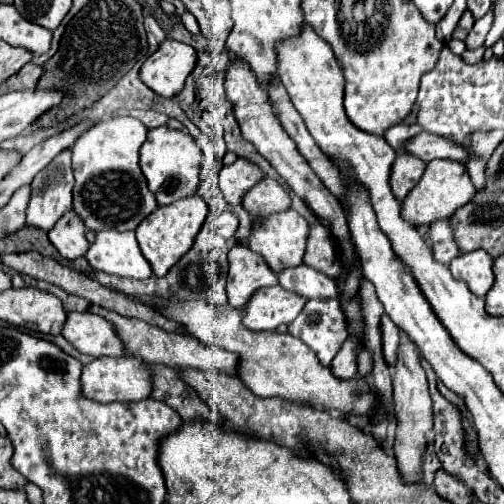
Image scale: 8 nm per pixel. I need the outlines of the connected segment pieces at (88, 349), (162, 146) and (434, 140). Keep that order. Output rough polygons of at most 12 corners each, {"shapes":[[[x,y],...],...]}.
{"shapes":[[[69,311],[61,335],[91,357],[119,357],[113,325],[91,311]],[[169,127],[147,133],[141,171],[159,205],[199,185],[201,149]],[[433,133],[411,137],[403,153],[465,163],[469,151]]]}

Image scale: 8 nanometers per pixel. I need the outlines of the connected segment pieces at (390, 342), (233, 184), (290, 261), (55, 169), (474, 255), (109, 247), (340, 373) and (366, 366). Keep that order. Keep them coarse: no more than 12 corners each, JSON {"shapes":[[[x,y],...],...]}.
{"shapes":[[[387,315],[381,319],[385,361],[393,367],[399,327]],[[239,157],[219,173],[219,189],[231,205],[241,205],[263,179],[261,167]],[[297,211],[267,217],[249,247],[273,273],[303,263],[309,223]],[[71,151],[31,181],[27,225],[71,211]],[[481,249],[449,269],[477,297],[493,287],[493,259]],[[99,231],[93,269],[149,279],[135,231]],[[347,337],[331,367],[337,377],[357,375],[355,337]],[[371,351],[359,353],[359,375],[371,373]]]}

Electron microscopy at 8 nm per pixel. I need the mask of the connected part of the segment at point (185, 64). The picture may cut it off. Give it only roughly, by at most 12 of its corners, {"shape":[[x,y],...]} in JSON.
{"shape":[[163,41],[141,81],[175,97],[197,63],[191,45]]}

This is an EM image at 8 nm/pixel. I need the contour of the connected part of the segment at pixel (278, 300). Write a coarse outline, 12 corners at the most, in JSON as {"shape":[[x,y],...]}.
{"shape":[[273,285],[243,307],[243,325],[275,331],[291,323],[305,299]]}

